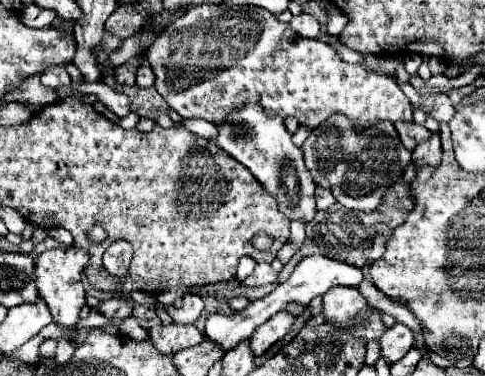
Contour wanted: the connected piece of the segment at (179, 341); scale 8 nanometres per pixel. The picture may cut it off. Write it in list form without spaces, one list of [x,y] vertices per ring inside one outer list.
[[[169,324],[169,326],[157,326],[149,332],[149,338],[153,346],[161,354],[175,354],[179,350],[191,348],[203,340],[203,334],[193,324]]]

